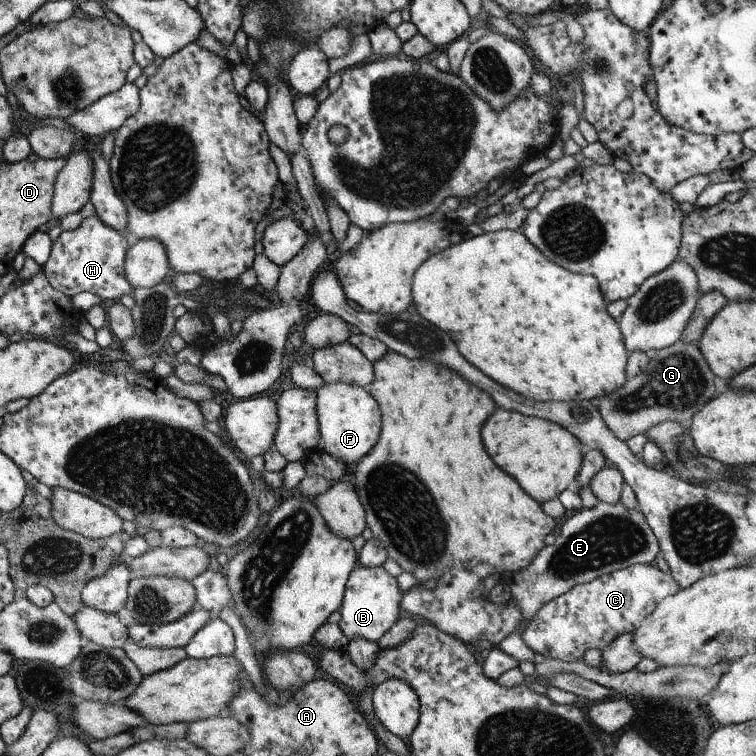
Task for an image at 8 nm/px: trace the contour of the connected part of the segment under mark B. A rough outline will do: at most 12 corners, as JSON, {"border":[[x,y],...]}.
{"border":[[384,566],[354,567],[339,608],[348,639],[377,642],[403,592]]}

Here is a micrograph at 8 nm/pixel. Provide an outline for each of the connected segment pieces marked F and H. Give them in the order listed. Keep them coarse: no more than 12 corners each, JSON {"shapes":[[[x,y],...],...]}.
{"shapes":[[[368,389],[315,390],[322,450],[357,465],[382,420]],[[85,218],[53,242],[43,273],[72,297],[132,295],[130,236]]]}

